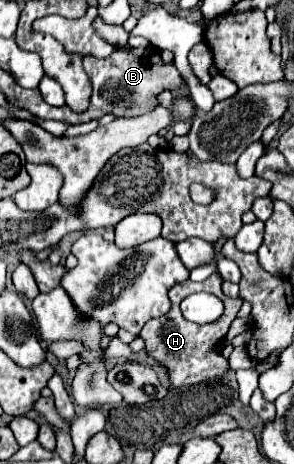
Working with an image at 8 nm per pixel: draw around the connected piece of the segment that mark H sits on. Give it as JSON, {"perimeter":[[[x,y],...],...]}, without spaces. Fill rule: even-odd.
{"perimeter":[[[214,273],[212,277],[208,277],[202,283],[194,283],[194,281],[188,279],[184,283],[174,285],[170,289],[170,301],[172,301],[170,311],[164,317],[150,319],[140,331],[140,337],[146,341],[146,351],[154,359],[158,359],[162,365],[166,365],[166,369],[170,373],[170,381],[172,381],[174,387],[194,385],[194,383],[200,383],[200,381],[206,381],[206,379],[218,379],[228,369],[228,361],[222,355],[218,355],[216,345],[226,337],[228,327],[236,319],[236,313],[238,313],[238,309],[242,305],[242,299],[226,297],[222,293],[222,289],[220,289],[220,283],[222,283],[222,277],[218,273]],[[198,291],[206,291],[206,293],[212,293],[212,295],[222,299],[224,313],[222,313],[222,317],[218,321],[212,321],[212,323],[206,323],[206,325],[198,325],[198,323],[190,323],[190,321],[186,321],[182,317],[182,311],[180,311],[182,299],[192,295],[192,293],[198,293]]]}

